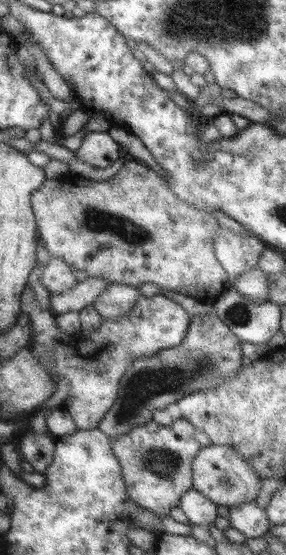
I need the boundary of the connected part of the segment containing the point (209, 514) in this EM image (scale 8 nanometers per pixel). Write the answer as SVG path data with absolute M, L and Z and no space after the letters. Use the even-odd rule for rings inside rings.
M193 488L179 498L178 507L186 515L188 524L209 527L218 516L215 503Z

